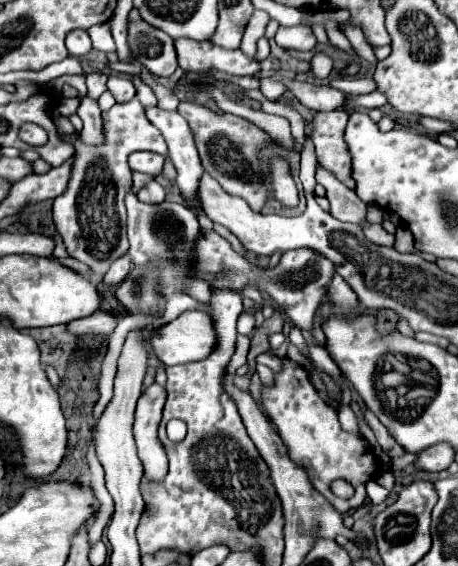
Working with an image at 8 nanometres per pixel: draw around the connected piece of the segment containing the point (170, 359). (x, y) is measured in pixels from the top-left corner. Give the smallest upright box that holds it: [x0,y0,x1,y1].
[151,310,217,366]

